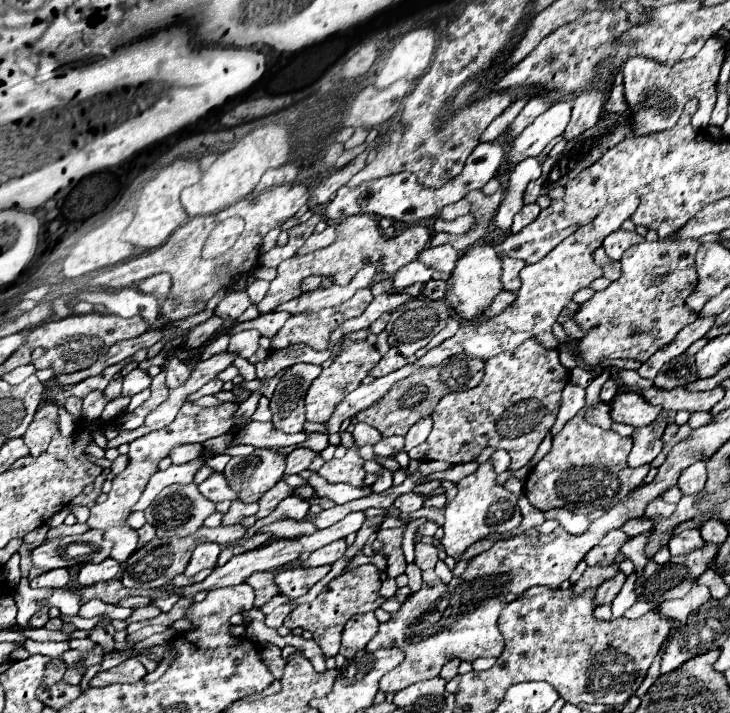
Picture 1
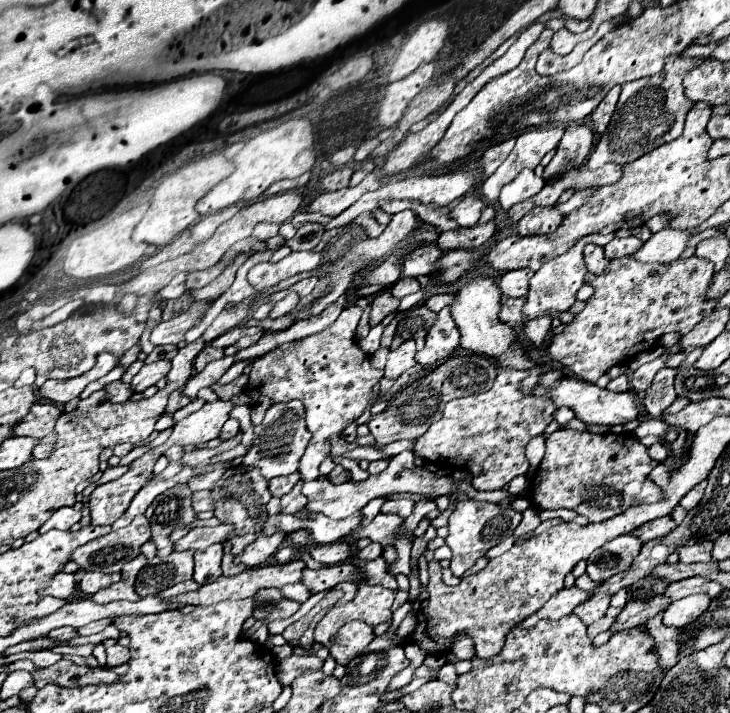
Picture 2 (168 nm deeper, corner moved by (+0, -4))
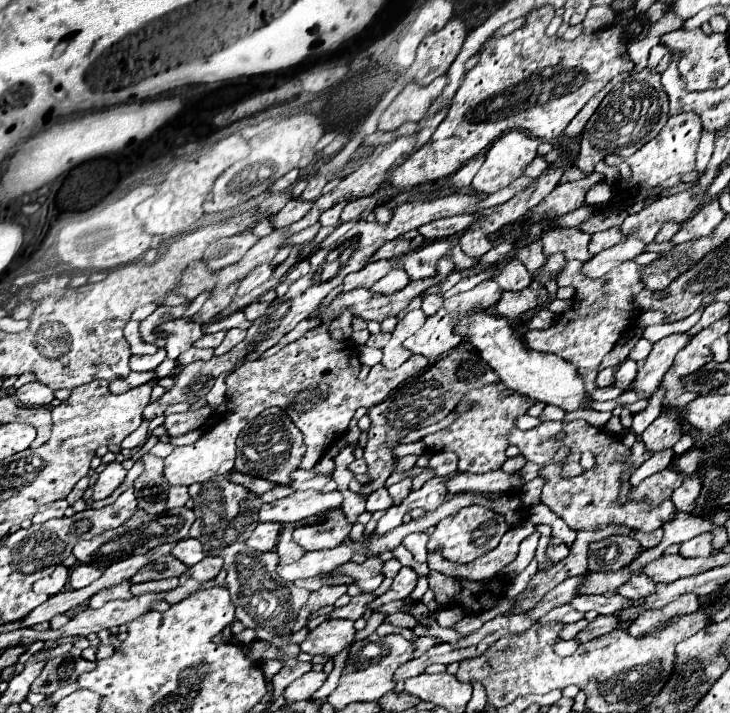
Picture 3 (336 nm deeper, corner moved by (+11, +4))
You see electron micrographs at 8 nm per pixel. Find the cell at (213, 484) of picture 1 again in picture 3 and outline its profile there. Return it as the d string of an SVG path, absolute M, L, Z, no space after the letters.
M171 487L167 493L167 509L183 507L187 503L187 499L189 499L187 487Z

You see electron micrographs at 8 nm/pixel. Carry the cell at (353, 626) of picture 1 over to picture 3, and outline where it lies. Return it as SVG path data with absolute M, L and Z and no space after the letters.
M327 619L309 631L307 639L301 643L301 651L309 655L335 657L339 651L353 643L353 637L355 637L353 621Z

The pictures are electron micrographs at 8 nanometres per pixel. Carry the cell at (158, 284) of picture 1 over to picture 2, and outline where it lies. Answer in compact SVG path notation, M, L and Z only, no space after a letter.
M178 273L176 277L172 277L172 281L158 291L158 299L168 301L168 299L176 299L176 297L184 295L186 293L184 281L186 281L186 273Z

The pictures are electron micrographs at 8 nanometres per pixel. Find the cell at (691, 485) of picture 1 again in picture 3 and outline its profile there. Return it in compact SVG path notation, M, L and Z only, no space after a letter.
M693 475L693 477L685 477L683 485L673 491L671 499L673 499L677 511L693 513L693 505L697 505L699 493L701 493L701 479L697 475Z

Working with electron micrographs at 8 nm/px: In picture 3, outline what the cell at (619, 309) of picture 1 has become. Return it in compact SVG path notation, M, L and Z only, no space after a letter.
M567 261L565 269L561 271L561 277L557 277L559 287L573 285L577 289L573 307L569 311L565 311L555 321L553 327L549 327L545 331L539 331L539 329L527 331L523 341L525 341L525 347L531 351L553 353L553 355L563 357L571 365L575 365L577 373L581 373L581 377L585 381L585 391L589 393L589 399L609 401L609 399L617 399L621 395L621 391L595 389L595 377L599 373L601 359L613 349L613 345L621 337L629 335L631 329L627 329L627 327L631 325L633 317L639 313L639 309L633 305L633 295L639 293L641 289L645 289L643 281L639 279L641 265L637 265L635 261L625 261L625 263L617 265L615 269L611 269L605 277L599 277L599 279L585 277L579 271L581 265L583 265L581 261Z

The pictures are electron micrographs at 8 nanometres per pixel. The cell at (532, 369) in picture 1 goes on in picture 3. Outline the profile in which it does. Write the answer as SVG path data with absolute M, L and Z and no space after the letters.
M485 385L481 389L475 389L467 393L461 403L457 405L457 421L433 435L427 435L421 439L421 443L427 445L429 451L453 451L459 457L459 469L469 473L489 473L495 469L501 469L507 455L505 449L509 447L507 435L511 429L515 429L515 419L525 415L531 407L531 401L519 393L513 393L509 397L501 397L501 389L495 385Z

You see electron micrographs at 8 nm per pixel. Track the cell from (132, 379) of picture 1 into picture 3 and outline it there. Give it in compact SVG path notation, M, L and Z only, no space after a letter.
M157 349L153 355L131 355L131 371L151 371L157 369L165 359L165 349Z

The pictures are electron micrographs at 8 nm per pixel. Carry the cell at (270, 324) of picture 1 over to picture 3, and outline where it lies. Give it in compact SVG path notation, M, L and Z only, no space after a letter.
M219 331L219 333L211 333L211 335L203 335L197 343L195 343L195 347L205 347L205 349L215 349L215 347L219 347L221 345L221 341L223 341L223 337L225 337L225 331Z

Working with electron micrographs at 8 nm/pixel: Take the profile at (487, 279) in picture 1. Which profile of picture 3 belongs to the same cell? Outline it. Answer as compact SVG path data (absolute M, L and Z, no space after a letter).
M483 311L471 313L469 317L463 317L459 321L457 333L461 333L483 357L483 361L495 369L495 373L501 377L503 385L519 391L521 395L533 399L533 401L543 401L549 405L557 405L563 411L575 411L581 407L589 407L587 393L583 387L583 379L579 377L577 369L563 361L557 355L547 355L547 353L533 353L525 349L521 339L515 335L515 331L509 327L507 319L495 317Z

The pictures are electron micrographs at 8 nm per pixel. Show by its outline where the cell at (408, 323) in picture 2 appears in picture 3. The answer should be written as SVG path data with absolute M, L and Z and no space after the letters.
M427 295L427 297L423 297L421 309L423 309L423 313L427 317L433 315L433 313L437 313L437 309L441 309L441 307L443 307L443 297L441 295Z

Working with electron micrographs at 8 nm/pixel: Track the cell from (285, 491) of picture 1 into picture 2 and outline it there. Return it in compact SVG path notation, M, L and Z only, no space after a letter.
M302 481L294 485L294 489L286 495L280 497L280 507L282 507L282 513L296 513L300 511L302 507L306 507L307 499L302 495Z

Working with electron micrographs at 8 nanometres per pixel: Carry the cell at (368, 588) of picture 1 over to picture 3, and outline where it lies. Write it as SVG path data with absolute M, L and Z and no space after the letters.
M361 593L361 595L357 595L357 597L353 597L347 605L337 607L333 613L329 613L329 617L341 617L341 619L357 621L357 619L363 615L365 607L367 607L373 599L375 599L373 593Z

